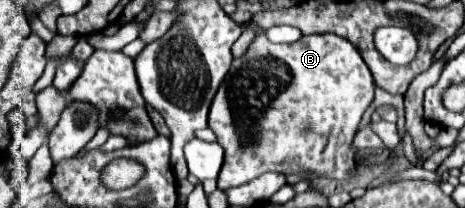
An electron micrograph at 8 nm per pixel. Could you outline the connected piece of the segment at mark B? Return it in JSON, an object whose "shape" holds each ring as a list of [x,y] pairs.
{"shape":[[[258,30],[258,36],[248,52],[232,62],[232,68],[210,106],[208,128],[216,134],[218,144],[224,148],[218,188],[230,190],[266,172],[290,176],[312,170],[318,178],[350,178],[356,154],[352,150],[352,140],[358,130],[360,116],[372,102],[372,94],[372,74],[358,48],[346,38],[336,34],[314,34],[302,36],[292,44],[274,44],[266,40],[262,30]]]}

